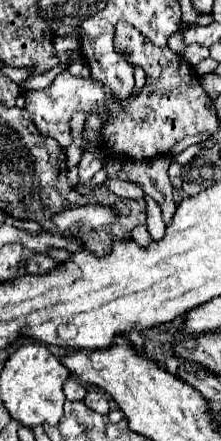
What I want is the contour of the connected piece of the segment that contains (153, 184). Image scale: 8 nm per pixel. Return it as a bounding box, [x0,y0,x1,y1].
[118,157,176,225]

